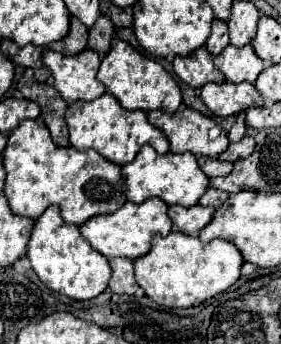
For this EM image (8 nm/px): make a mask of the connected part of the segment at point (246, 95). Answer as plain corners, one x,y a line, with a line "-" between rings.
249,82
241,84
205,84
201,88
201,98
205,106
215,116
231,116
239,114
247,108
259,108
263,106
263,98
257,92
257,88

